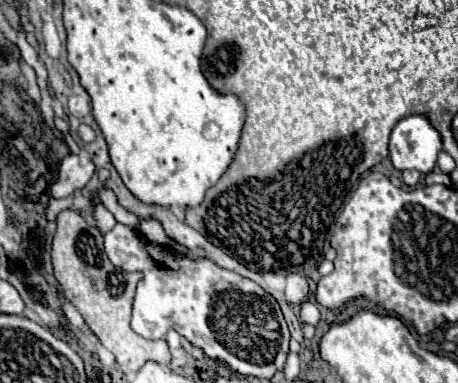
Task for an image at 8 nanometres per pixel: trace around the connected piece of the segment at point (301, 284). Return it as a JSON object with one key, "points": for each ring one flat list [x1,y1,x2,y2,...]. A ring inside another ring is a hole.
{"points":[[291,273,287,275,287,287,285,287,285,297,291,305,301,305,307,299,309,293,309,285,307,279,299,273]]}

